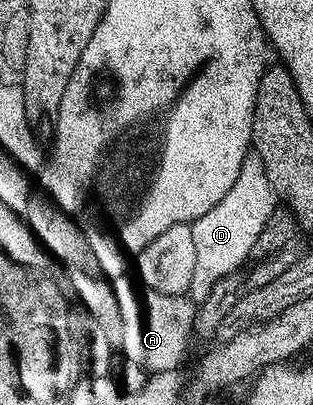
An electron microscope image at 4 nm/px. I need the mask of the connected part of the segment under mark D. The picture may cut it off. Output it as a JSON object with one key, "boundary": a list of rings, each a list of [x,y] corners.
{"boundary":[[[249,151],[245,155],[245,163],[241,163],[241,175],[237,175],[237,183],[233,183],[233,187],[229,187],[225,199],[216,201],[213,207],[209,207],[201,215],[201,219],[190,222],[193,244],[195,244],[195,253],[197,254],[197,263],[193,267],[193,283],[189,283],[189,291],[186,294],[191,301],[195,303],[204,301],[209,295],[209,291],[213,291],[213,287],[217,287],[217,283],[221,283],[221,279],[225,279],[225,275],[240,272],[248,264],[253,251],[253,243],[257,243],[257,235],[261,235],[261,231],[265,231],[265,223],[269,223],[269,215],[273,215],[276,208],[277,198],[265,175],[265,163],[261,163],[261,155]]]}

